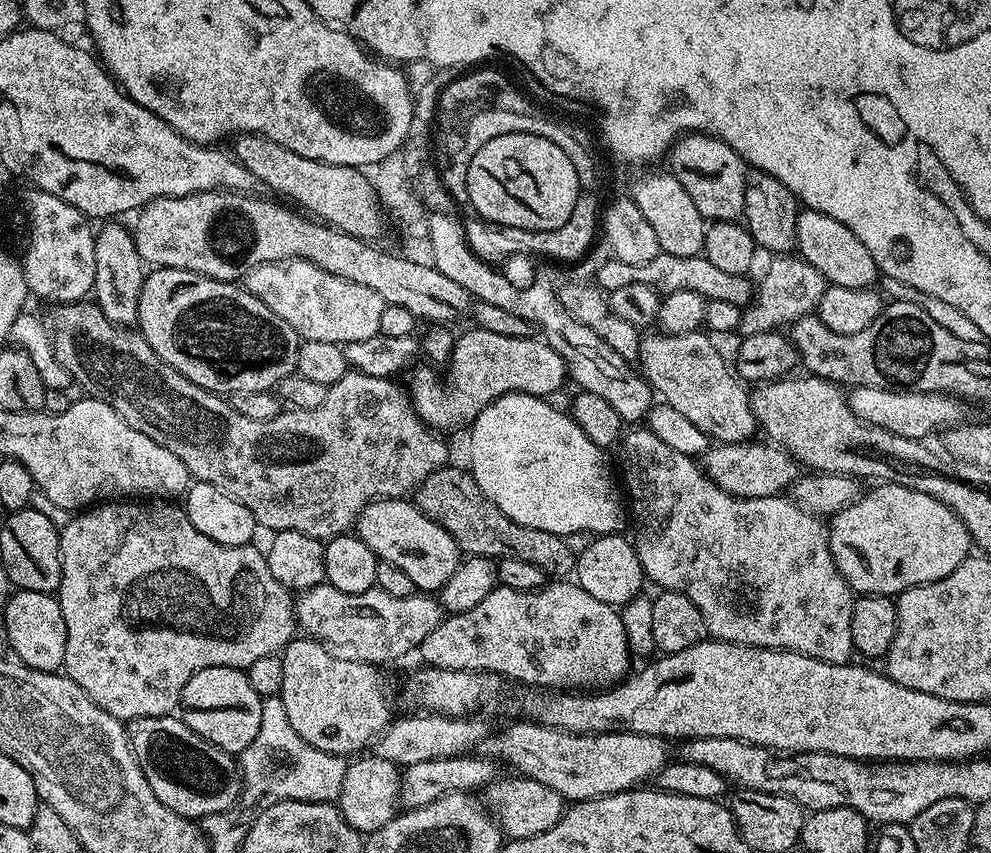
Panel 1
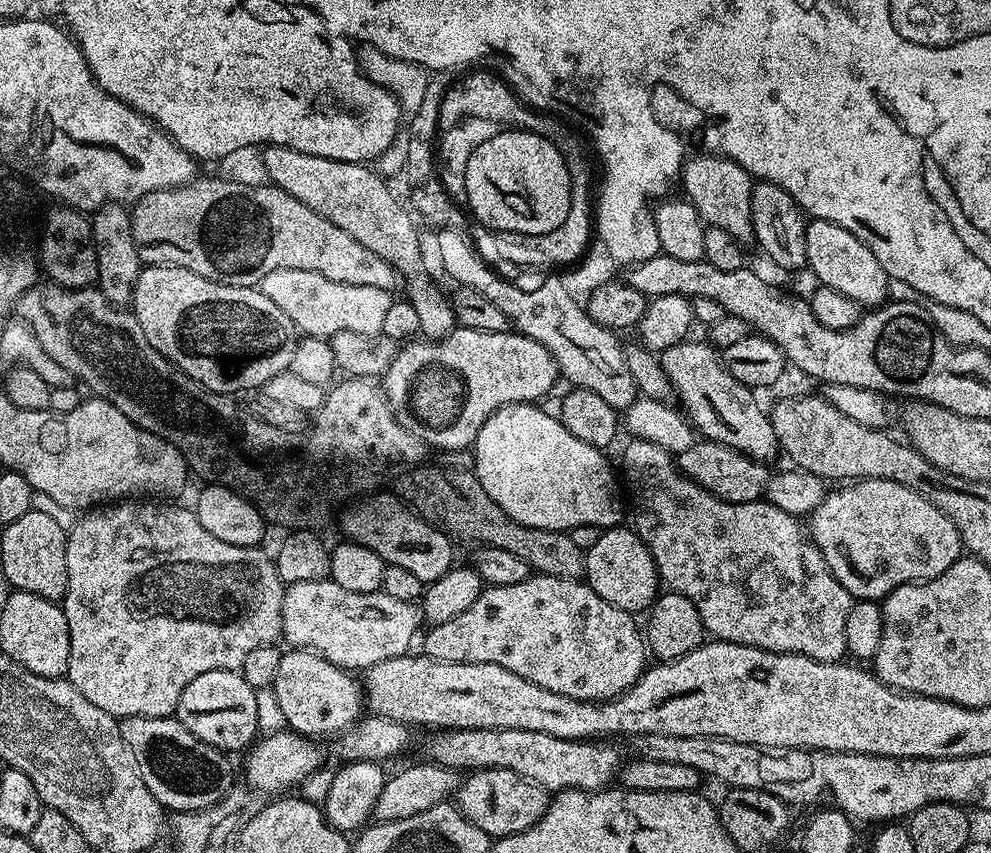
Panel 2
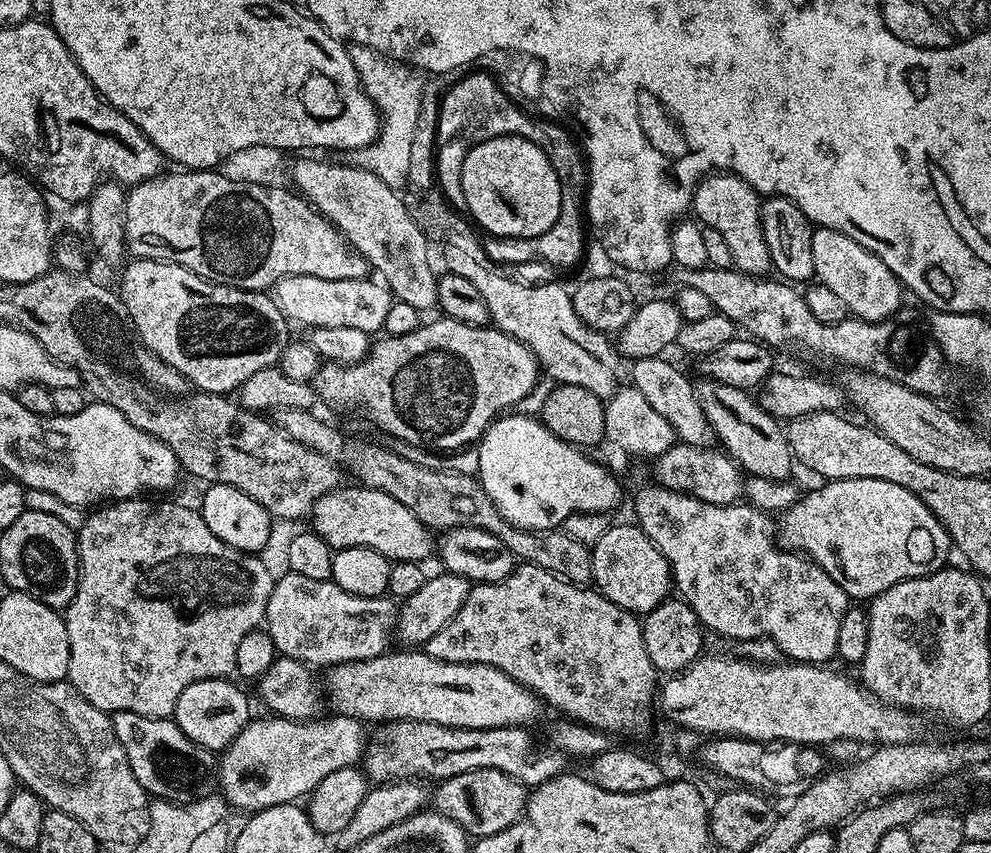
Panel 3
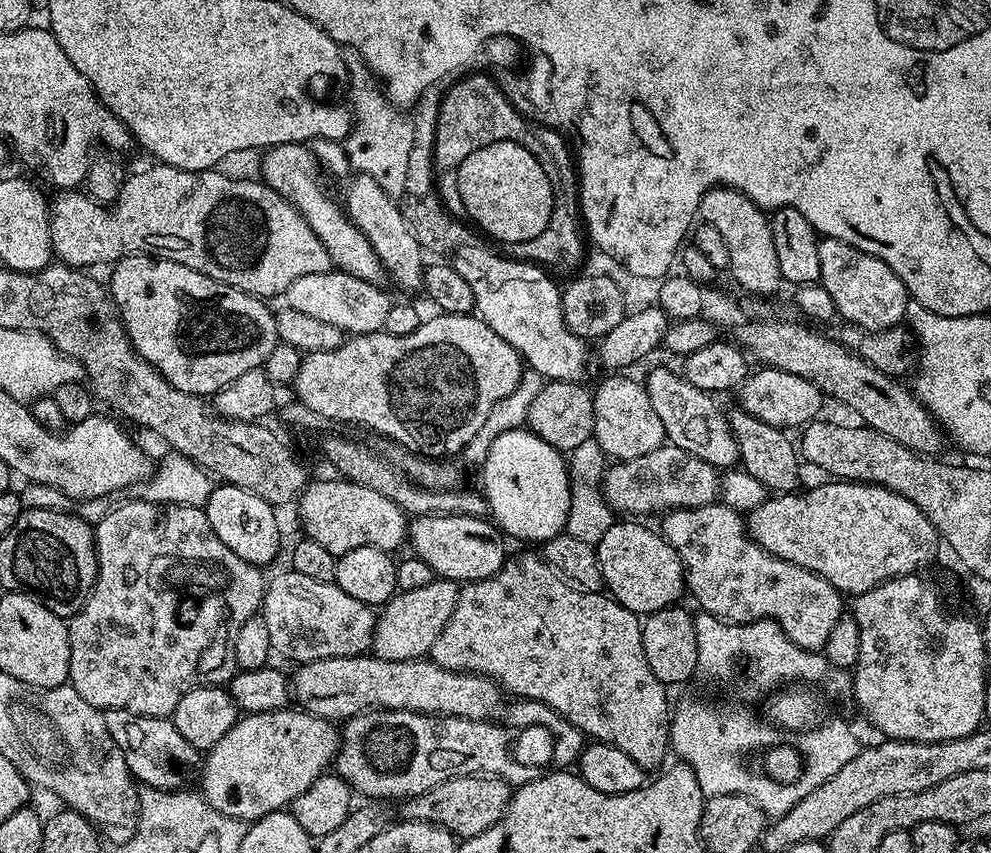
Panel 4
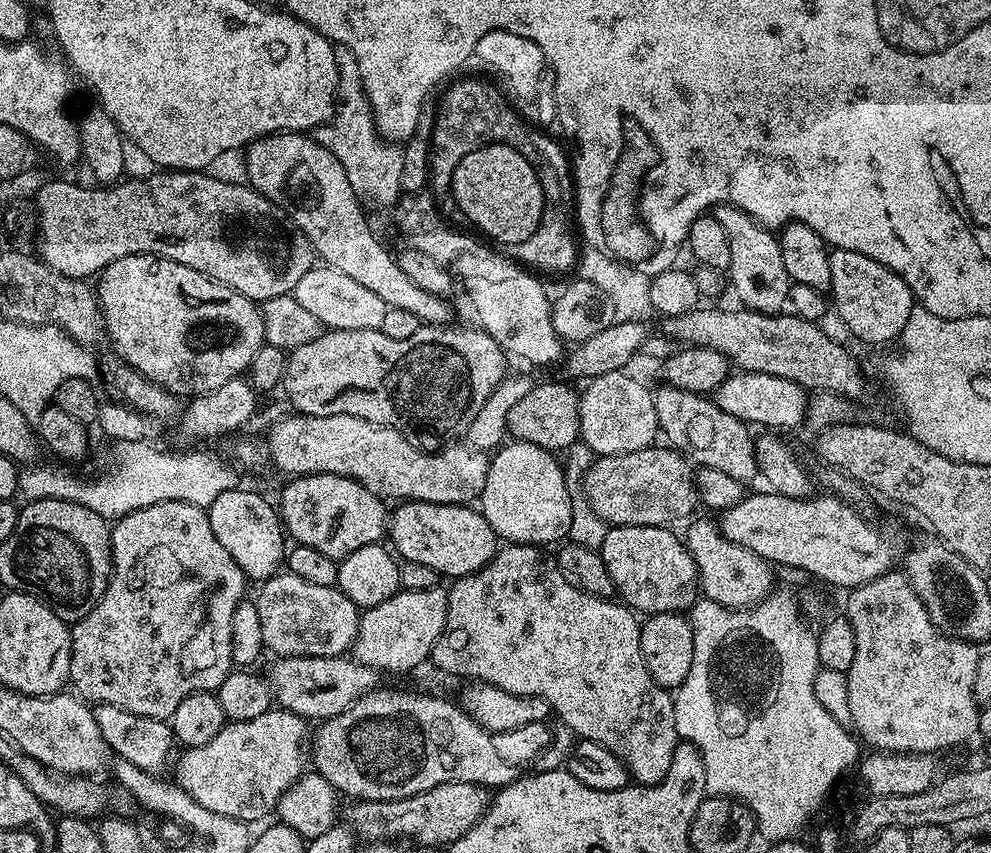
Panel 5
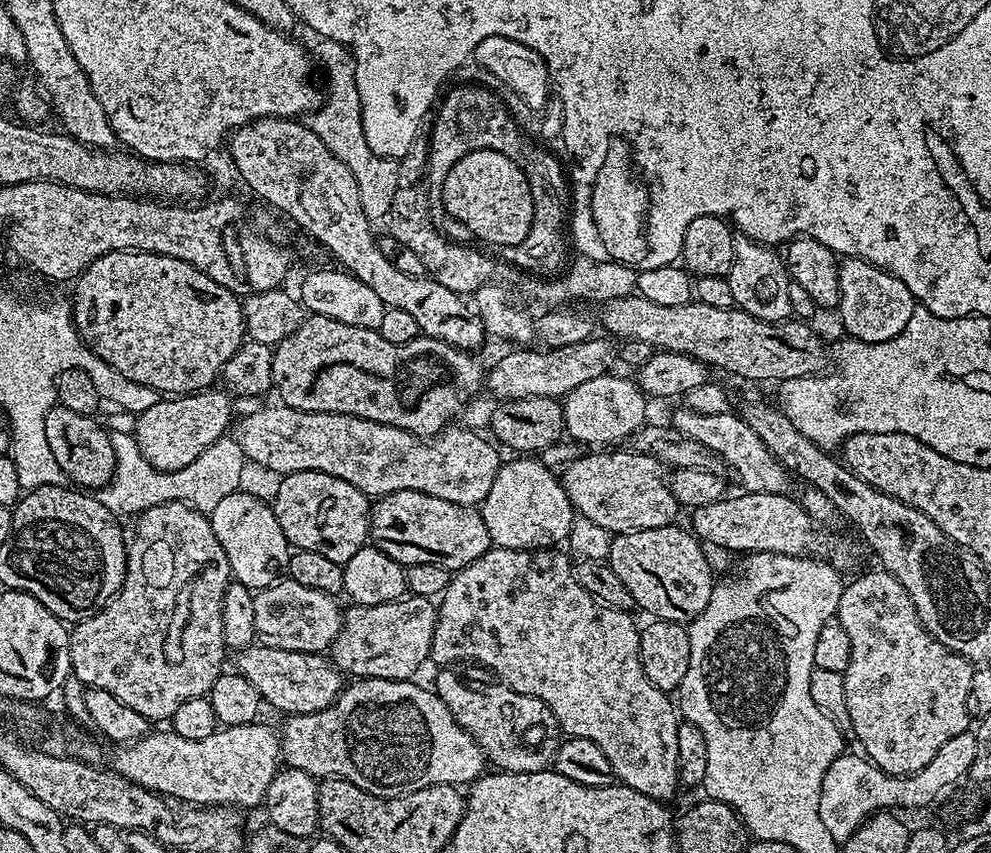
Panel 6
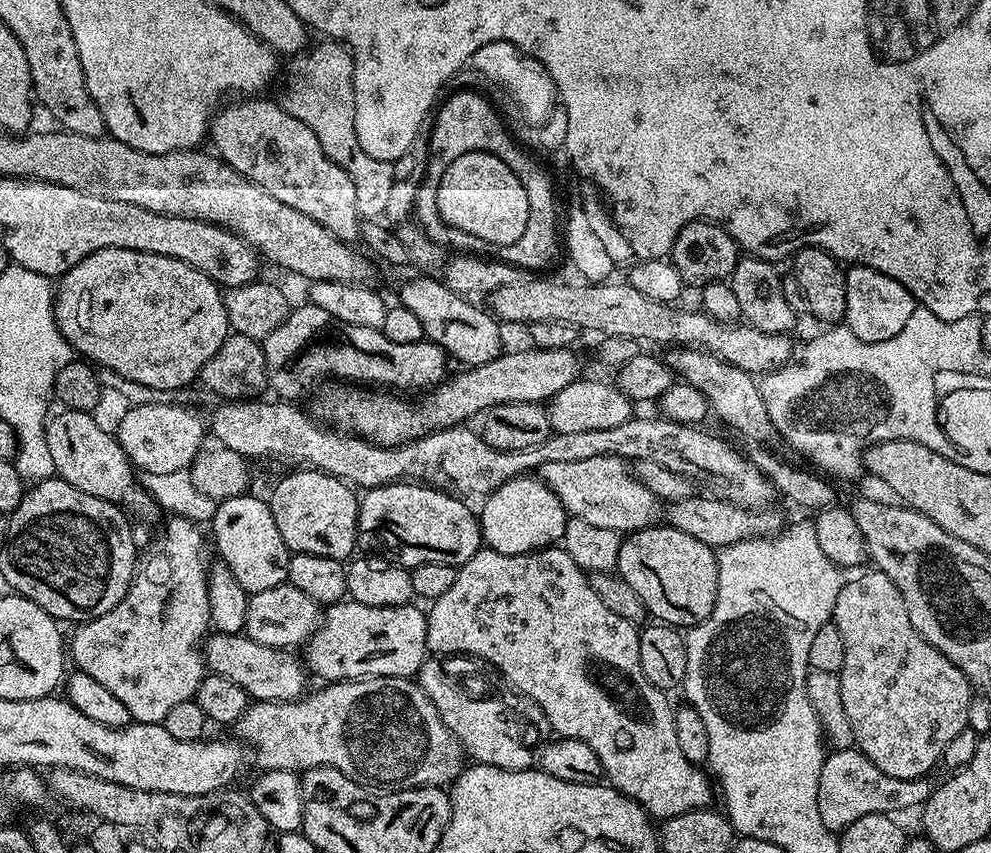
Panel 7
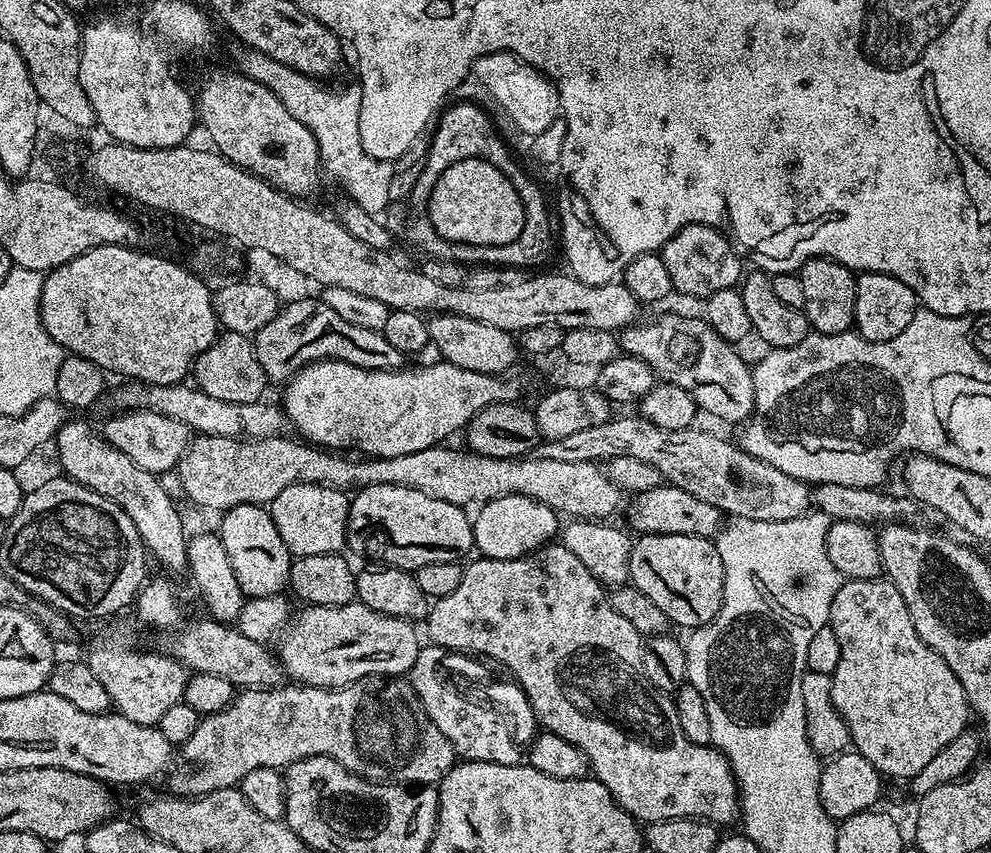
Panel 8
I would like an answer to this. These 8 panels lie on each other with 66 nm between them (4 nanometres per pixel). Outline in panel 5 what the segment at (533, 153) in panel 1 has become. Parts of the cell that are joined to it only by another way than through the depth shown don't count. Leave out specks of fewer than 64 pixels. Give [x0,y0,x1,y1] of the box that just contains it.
[451,144,544,246]

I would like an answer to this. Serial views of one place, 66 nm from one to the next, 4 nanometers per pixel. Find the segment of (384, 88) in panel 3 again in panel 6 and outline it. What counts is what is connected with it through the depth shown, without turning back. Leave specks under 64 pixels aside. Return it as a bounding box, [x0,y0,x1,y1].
[307,38,401,221]

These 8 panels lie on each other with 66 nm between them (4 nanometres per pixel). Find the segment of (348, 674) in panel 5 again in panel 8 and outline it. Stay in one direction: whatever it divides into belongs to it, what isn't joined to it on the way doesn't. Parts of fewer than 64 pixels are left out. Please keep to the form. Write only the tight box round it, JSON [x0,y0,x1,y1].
[166,618,285,690]

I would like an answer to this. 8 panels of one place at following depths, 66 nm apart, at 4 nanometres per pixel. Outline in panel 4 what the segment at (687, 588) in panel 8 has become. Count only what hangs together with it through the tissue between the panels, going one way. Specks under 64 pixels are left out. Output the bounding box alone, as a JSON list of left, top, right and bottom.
[594,518,685,614]

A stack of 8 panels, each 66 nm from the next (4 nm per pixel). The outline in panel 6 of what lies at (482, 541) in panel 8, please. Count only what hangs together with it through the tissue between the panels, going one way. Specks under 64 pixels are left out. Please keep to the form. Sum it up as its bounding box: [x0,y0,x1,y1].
[478,458,574,550]

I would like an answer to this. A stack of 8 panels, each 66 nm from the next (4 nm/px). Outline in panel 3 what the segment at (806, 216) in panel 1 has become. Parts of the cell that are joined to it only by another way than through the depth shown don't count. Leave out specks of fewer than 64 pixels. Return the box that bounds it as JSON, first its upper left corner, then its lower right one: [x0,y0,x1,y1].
[810,227,902,324]

